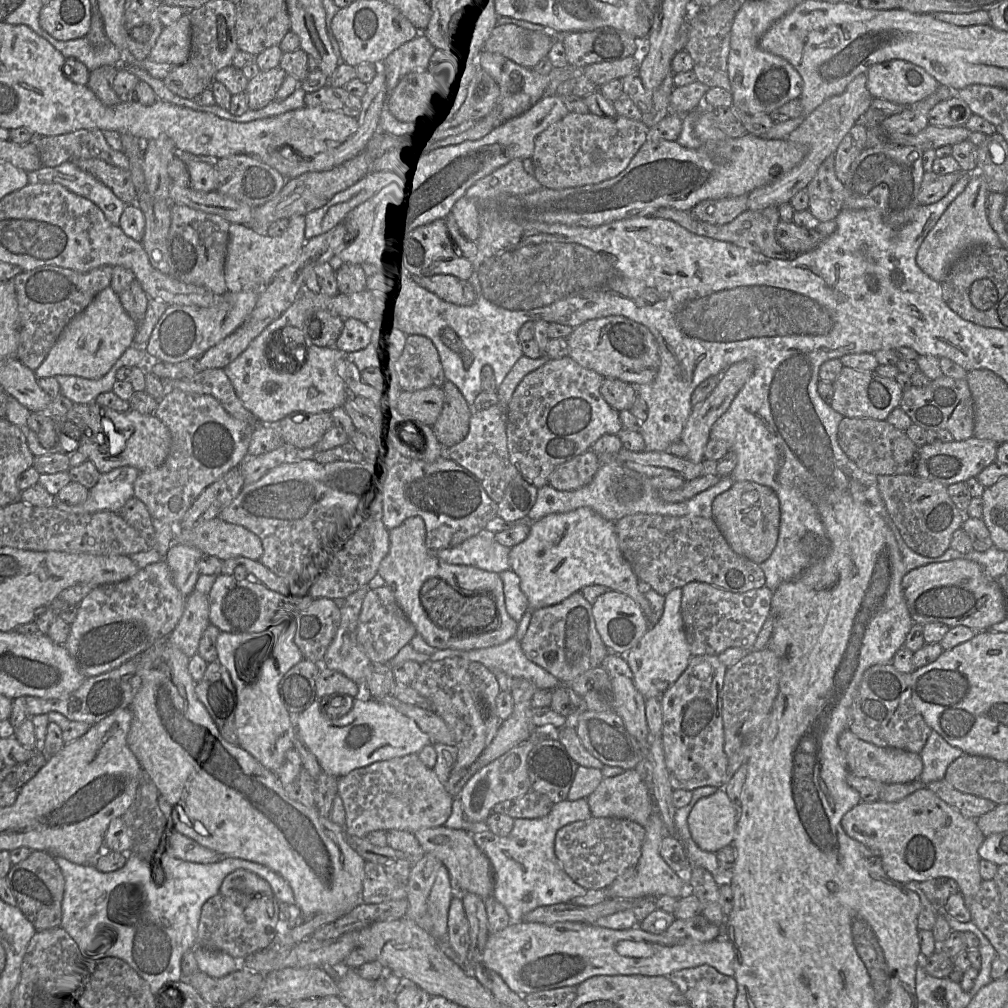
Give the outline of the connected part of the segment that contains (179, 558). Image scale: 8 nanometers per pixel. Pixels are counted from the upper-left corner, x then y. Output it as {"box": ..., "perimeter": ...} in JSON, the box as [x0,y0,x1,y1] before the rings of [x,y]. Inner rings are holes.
{"box":[164,543,203,598],"perimeter":[[[173,543],[164,558],[174,585],[187,598],[195,589],[199,577],[198,561],[203,553],[191,546]]]}

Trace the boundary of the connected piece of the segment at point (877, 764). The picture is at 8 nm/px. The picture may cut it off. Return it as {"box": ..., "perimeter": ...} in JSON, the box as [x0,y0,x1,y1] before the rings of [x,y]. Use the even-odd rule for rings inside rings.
{"box":[838,729,923,784],"perimeter":[[[845,729],[839,735],[838,745],[845,757],[849,773],[859,777],[870,778],[884,784],[904,783],[919,779],[923,769],[922,759],[918,753],[876,746],[860,739],[849,729]]]}

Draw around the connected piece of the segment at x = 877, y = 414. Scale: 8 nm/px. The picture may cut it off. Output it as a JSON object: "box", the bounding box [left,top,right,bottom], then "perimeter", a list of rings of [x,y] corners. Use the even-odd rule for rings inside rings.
{"box":[830,366,903,420],"perimeter":[[[845,366],[832,385],[833,398],[830,406],[843,417],[849,418],[886,420],[891,411],[899,407],[903,394],[903,390],[895,378],[882,377],[875,370],[860,371]]]}

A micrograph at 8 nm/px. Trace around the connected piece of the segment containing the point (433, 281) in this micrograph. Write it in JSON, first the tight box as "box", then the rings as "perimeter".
{"box":[414,275,476,306],"perimeter":[[[414,275],[415,281],[441,299],[461,306],[470,306],[476,301],[476,293],[467,280],[453,275]]]}

